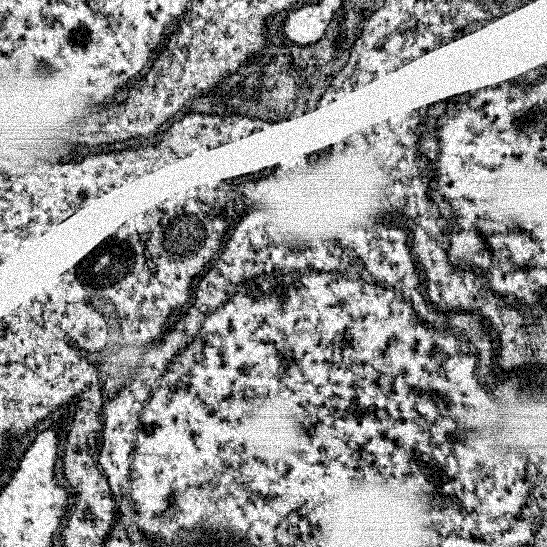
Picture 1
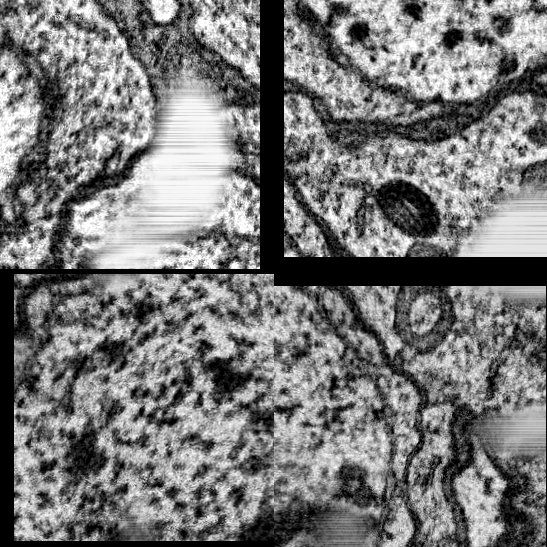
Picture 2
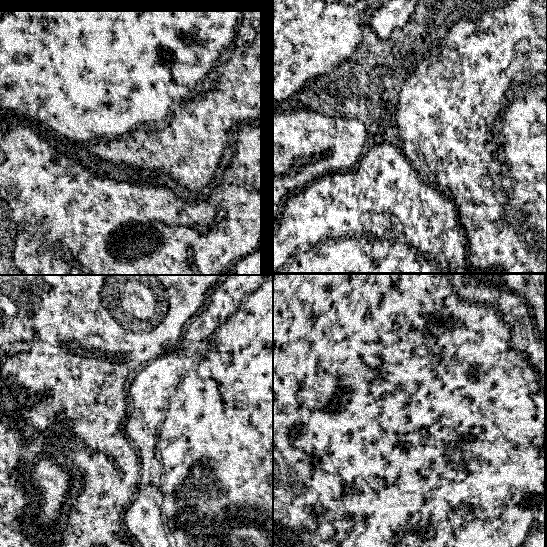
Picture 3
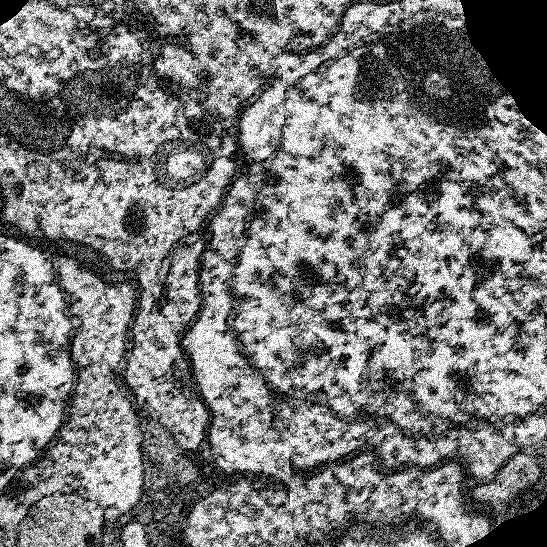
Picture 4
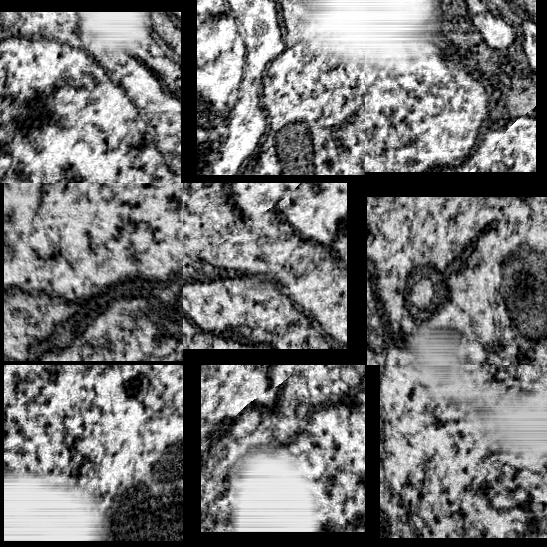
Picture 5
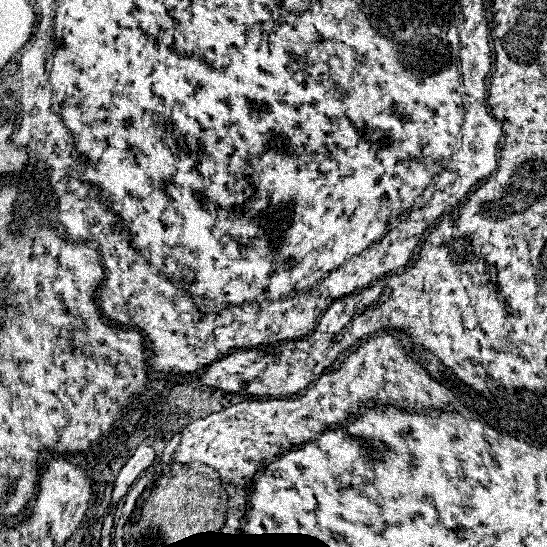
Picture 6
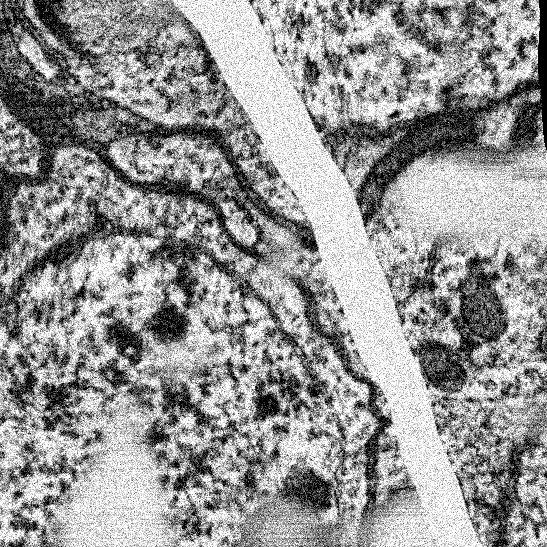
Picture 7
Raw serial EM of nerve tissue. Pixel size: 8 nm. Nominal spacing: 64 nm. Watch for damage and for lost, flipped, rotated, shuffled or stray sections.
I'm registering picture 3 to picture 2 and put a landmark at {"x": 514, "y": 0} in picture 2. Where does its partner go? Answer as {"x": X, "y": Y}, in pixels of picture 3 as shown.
{"x": 20, "y": 30}

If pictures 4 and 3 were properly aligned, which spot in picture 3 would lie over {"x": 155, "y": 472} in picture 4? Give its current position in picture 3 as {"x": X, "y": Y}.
{"x": 356, "y": 80}

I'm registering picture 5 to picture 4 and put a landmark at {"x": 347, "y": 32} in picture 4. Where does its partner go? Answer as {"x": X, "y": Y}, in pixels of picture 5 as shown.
{"x": 247, "y": 115}

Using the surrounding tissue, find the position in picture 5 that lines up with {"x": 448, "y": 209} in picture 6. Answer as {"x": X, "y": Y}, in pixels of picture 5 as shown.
{"x": 399, "y": 335}

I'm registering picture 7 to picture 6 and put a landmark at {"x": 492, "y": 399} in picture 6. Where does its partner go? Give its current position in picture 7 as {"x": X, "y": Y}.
{"x": 427, "y": 139}

